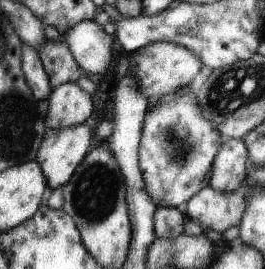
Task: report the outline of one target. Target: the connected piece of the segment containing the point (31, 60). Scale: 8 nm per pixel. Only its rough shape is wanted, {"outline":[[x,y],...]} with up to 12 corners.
{"outline":[[21,43],[22,73],[34,99],[51,87],[38,52]]}

